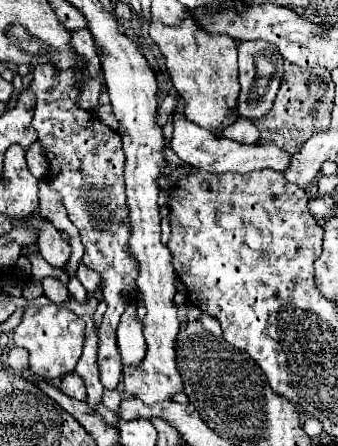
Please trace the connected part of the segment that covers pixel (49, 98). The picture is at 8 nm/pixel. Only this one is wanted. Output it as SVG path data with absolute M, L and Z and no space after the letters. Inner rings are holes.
M89 29L73 31L69 41L71 51L85 61L81 67L61 69L53 63L43 63L33 67L33 79L29 89L37 97L33 129L43 145L45 157L49 161L49 173L45 181L51 189L61 193L63 207L67 209L69 219L79 229L85 255L83 263L101 275L101 295L107 303L107 311L103 323L97 331L99 337L99 373L101 383L105 389L115 389L121 381L121 363L119 351L115 343L115 331L119 319L127 307L137 307L137 275L139 267L135 257L129 253L127 241L131 235L129 223L129 209L123 191L123 167L125 167L125 153L119 139L119 133L111 127L103 125L95 111L85 111L79 107L79 93L81 81L91 77L101 77L101 65L97 57L97 41Z

